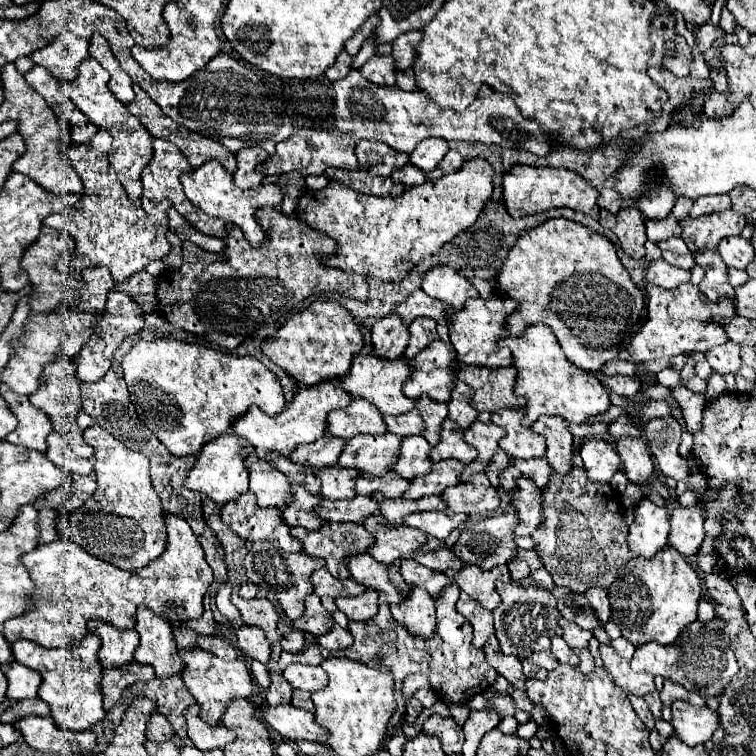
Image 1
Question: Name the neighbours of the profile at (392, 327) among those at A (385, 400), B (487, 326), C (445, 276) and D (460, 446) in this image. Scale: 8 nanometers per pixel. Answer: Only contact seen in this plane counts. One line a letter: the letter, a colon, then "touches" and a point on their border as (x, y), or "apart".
A: touches (386, 357)
B: apart
C: apart
D: apart

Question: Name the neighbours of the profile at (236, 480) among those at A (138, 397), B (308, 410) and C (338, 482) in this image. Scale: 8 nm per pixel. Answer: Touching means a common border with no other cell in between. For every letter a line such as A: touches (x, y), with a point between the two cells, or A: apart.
A: touches (211, 440)
B: touches (245, 439)
C: apart

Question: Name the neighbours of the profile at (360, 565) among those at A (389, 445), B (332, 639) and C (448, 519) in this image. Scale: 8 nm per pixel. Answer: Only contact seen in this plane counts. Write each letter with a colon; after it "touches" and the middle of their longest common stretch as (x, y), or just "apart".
A: apart
B: apart
C: apart

